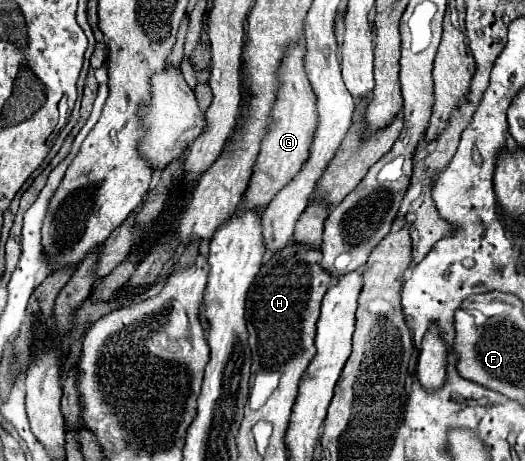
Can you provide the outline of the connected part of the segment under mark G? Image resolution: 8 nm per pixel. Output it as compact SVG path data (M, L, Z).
M295 44L281 62L281 68L279 68L281 86L277 92L277 102L271 112L273 122L269 124L267 136L261 142L261 152L253 168L249 188L245 192L243 204L247 208L267 206L273 200L273 196L295 176L295 172L301 170L303 162L309 156L309 144L313 140L313 132L317 126L317 112L315 112L315 94L311 90L311 84L303 68L303 54L305 54L305 48Z

